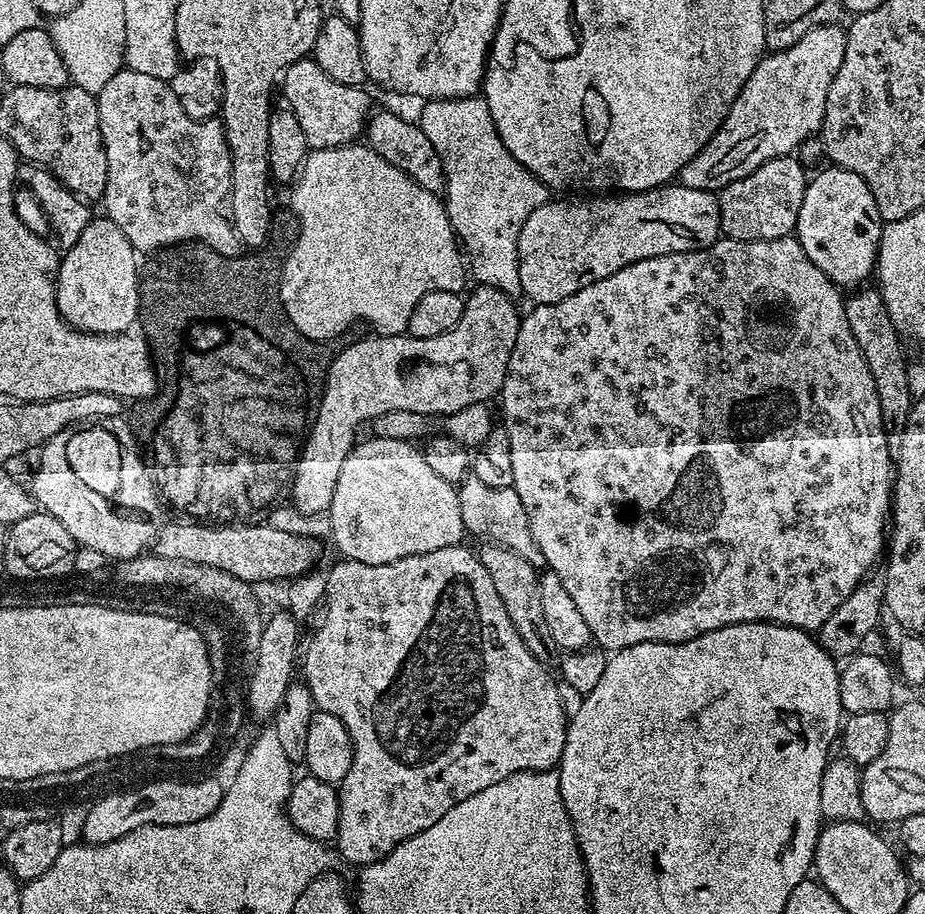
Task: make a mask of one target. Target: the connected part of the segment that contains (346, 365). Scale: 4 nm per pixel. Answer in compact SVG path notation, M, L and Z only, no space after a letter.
M485 284L473 287L473 292L467 293L464 301L464 309L462 316L458 320L458 324L453 329L446 331L444 334L438 334L434 338L418 338L414 339L407 334L399 336L381 336L379 334L371 334L365 340L356 340L353 344L348 344L340 353L331 357L328 365L328 380L324 384L324 393L320 399L320 405L316 411L316 419L312 421L311 429L301 447L300 458L296 462L294 475L292 478L292 492L296 500L294 500L294 507L308 515L318 515L320 513L327 513L332 507L332 499L334 498L334 490L338 486L338 474L342 474L342 462L346 462L346 458L350 455L354 445L357 443L356 431L360 428L360 423L371 422L381 416L384 412L393 412L394 410L410 410L414 414L425 418L431 416L440 416L439 418L447 418L454 415L456 412L466 410L475 404L488 404L492 399L499 397L500 388L504 384L506 378L506 366L510 362L510 350L514 350L514 342L518 338L518 330L520 329L520 322L522 319L522 312L516 309L517 301L511 296L502 294L502 290L491 288Z

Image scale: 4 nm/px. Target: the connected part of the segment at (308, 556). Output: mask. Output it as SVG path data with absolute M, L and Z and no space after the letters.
M192 520L165 523L153 543L155 555L184 562L196 563L232 574L234 578L242 579L253 586L260 586L263 580L284 580L291 582L313 571L320 560L321 546L315 539L306 536L295 536L283 530L276 530L266 522L258 524L207 524Z

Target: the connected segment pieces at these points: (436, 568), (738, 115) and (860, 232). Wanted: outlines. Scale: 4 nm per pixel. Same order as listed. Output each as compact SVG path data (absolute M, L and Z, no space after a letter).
M460 544L446 546L442 550L398 558L398 562L386 562L382 566L341 559L340 564L334 565L332 572L327 573L328 591L322 608L324 621L313 634L312 641L309 644L307 641L303 649L302 680L312 695L315 707L321 712L334 714L334 718L338 718L338 722L342 722L350 734L352 761L350 770L346 770L346 778L342 778L338 786L340 809L334 848L339 859L341 856L355 866L373 864L384 859L390 850L414 834L426 830L426 826L434 826L434 822L438 822L438 818L442 818L450 806L470 798L470 794L478 794L478 790L486 790L486 786L494 786L494 782L502 782L502 778L510 778L519 772L547 772L555 769L562 758L569 717L560 700L557 677L553 673L552 677L544 669L547 668L545 663L530 654L526 642L522 642L518 630L514 630L514 622L510 622L506 606L502 606L502 598L498 598L498 590L494 590L494 582L490 574L486 574L486 566L482 566L479 555L473 549L471 552L464 547Z
M823 24L810 30L785 52L769 51L758 62L754 74L746 78L746 86L742 86L738 98L734 98L734 106L730 106L714 138L710 138L710 142L706 142L706 146L702 146L686 166L682 166L679 183L690 190L716 194L730 182L746 178L746 174L758 170L758 166L770 162L775 156L793 155L803 140L811 136L813 139L819 133L826 114L826 94L830 94L830 82L834 82L834 74L838 74L838 66L842 66L845 54L846 32L840 24Z
M827 166L815 177L809 179L806 194L802 198L802 210L798 210L795 238L806 250L806 258L826 274L832 283L841 290L855 290L865 283L867 276L871 277L876 270L876 259L880 249L880 239L884 233L886 221L878 210L878 202L874 202L874 194L870 194L870 186L845 168Z

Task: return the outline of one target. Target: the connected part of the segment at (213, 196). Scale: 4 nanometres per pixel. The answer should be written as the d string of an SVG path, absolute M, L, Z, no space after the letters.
M128 67L120 69L106 86L96 96L96 105L98 106L98 122L102 130L102 142L106 150L106 190L102 197L103 211L119 226L122 234L130 238L130 242L135 246L137 253L147 254L155 253L157 250L171 249L171 244L180 244L183 240L199 240L201 245L213 248L218 254L223 256L241 255L242 245L240 238L236 233L236 226L232 222L230 215L230 197L232 194L232 155L228 149L228 140L224 136L224 126L219 119L195 120L182 108L181 102L175 96L171 83L166 80L152 78L147 74L140 74L137 70Z

